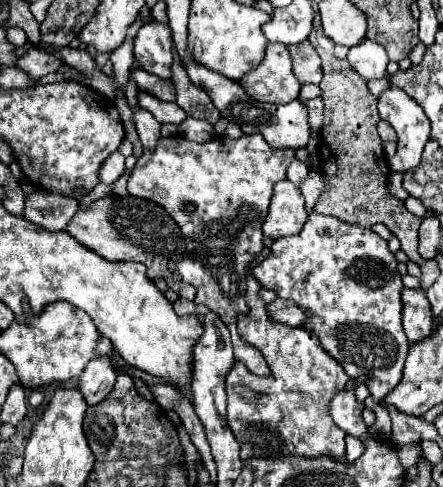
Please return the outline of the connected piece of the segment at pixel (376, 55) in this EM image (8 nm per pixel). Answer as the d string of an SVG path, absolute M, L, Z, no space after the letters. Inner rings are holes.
M369 38L359 42L359 46L353 46L349 50L347 60L365 80L383 78L387 74L387 64L389 64L387 52L383 50L381 44L371 42Z

